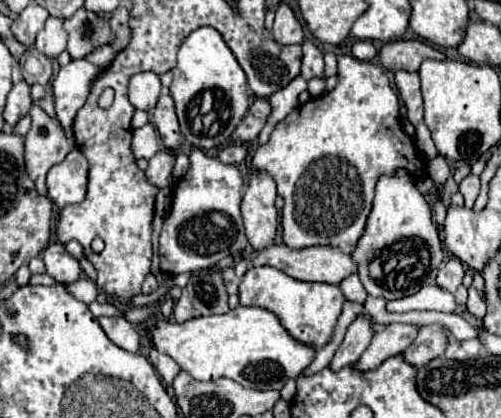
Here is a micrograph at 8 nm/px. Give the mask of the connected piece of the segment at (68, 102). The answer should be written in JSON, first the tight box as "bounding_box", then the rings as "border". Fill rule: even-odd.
{"bounding_box":[52,59,102,137],"border":[[[74,59],[68,65],[60,67],[58,75],[52,79],[56,119],[60,121],[66,137],[72,137],[74,115],[86,103],[90,85],[98,73],[102,73],[102,69],[90,61]]]}

